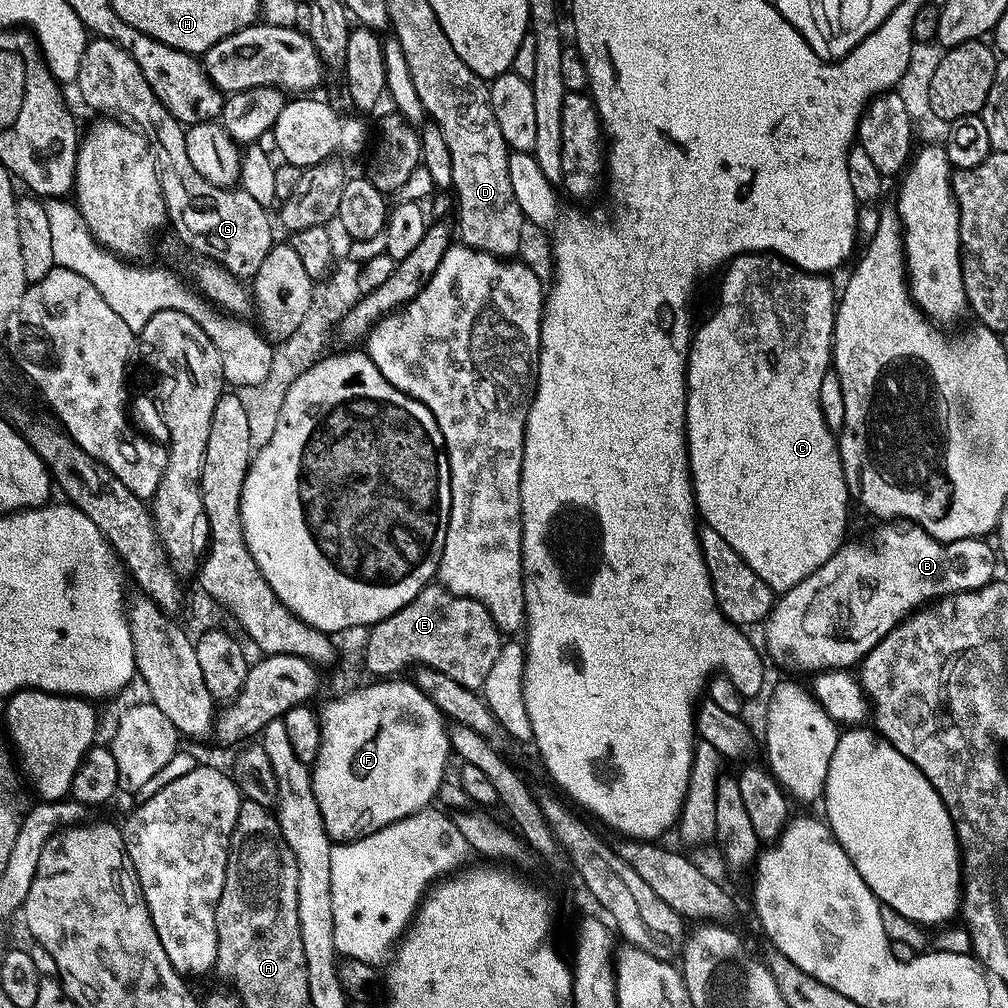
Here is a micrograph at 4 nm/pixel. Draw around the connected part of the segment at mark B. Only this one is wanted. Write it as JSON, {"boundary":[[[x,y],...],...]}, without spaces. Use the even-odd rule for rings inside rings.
{"boundary":[[[888,522],[881,528],[884,529],[880,532],[877,548],[868,544],[845,543],[834,558],[822,566],[822,570],[810,574],[806,582],[798,582],[794,590],[783,593],[777,599],[763,629],[769,657],[772,655],[782,667],[793,668],[796,672],[819,674],[855,669],[864,657],[873,655],[883,645],[893,630],[929,602],[959,596],[961,592],[977,592],[997,579],[998,552],[992,544],[988,545],[987,539],[946,544],[911,522]]]}

